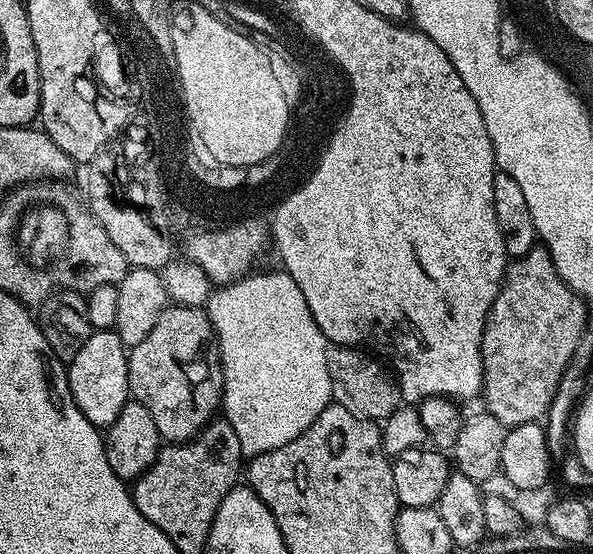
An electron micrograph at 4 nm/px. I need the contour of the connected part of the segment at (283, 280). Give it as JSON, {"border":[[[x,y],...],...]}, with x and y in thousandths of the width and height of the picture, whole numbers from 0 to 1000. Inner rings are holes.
{"border":[[[482,491],[435,493],[369,516],[347,545],[347,563],[371,628],[378,679],[374,753],[395,771],[405,810],[418,829],[482,807],[482,800],[503,792],[503,785],[509,785],[509,778],[516,778],[516,771],[563,724],[551,670],[556,619],[543,605],[536,583],[530,583],[523,554],[516,554],[516,532],[509,532],[503,511]]]}

